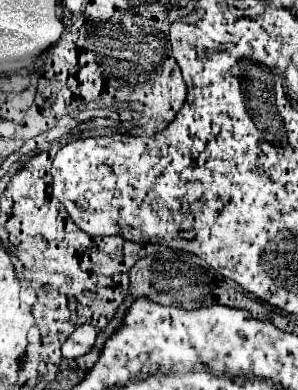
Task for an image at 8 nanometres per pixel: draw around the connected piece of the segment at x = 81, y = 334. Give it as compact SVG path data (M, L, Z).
M79 325L71 335L69 339L63 343L61 351L63 351L63 357L67 359L77 359L81 355L85 355L93 343L95 343L95 337L97 337L97 331L93 325Z

